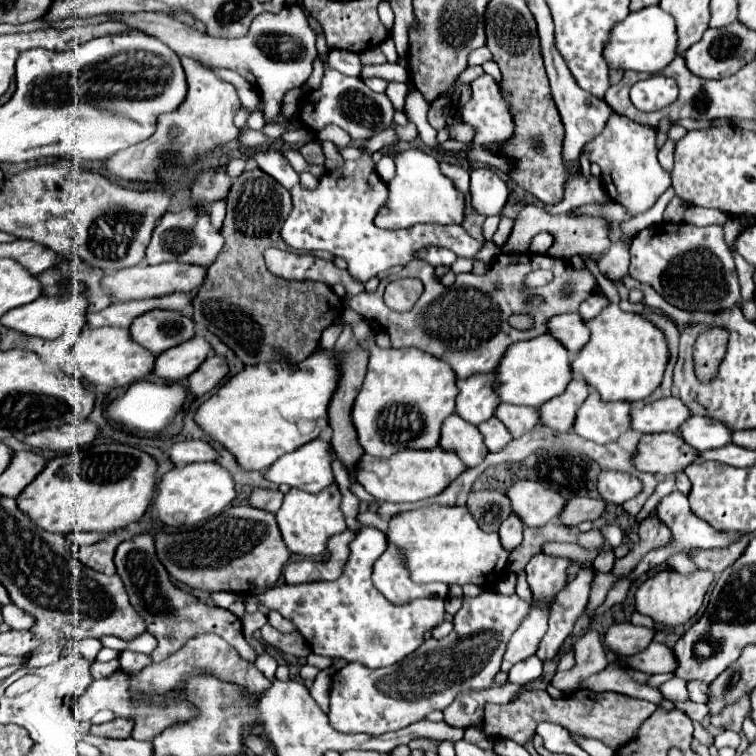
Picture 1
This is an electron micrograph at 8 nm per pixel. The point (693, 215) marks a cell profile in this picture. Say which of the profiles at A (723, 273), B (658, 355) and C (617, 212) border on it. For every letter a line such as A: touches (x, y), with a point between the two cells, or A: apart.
A: touches (701, 226)
B: apart
C: apart

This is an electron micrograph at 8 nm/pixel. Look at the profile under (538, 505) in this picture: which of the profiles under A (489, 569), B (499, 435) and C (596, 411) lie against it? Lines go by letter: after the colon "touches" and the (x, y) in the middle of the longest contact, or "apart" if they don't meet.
A: apart
B: apart
C: apart

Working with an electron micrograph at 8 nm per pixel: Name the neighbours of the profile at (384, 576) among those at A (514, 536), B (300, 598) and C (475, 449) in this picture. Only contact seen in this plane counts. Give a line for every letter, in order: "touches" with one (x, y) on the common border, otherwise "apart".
A: apart
B: touches (383, 592)
C: apart

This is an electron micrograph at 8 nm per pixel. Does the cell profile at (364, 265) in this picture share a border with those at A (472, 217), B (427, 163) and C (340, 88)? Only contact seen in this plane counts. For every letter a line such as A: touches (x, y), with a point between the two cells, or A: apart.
A: touches (471, 235)
B: touches (408, 227)
C: touches (376, 133)

